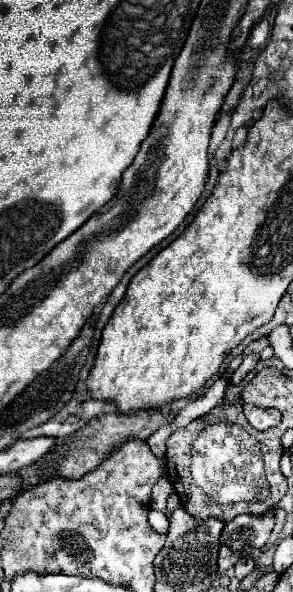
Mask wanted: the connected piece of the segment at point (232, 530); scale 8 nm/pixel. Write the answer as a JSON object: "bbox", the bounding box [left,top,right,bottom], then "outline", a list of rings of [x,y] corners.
{"bbox":[219,513,275,573],"outline":[[[273,513],[263,515],[237,515],[225,523],[221,533],[221,551],[219,551],[219,573],[225,573],[241,557],[249,557],[255,549],[261,549],[275,525]]]}

